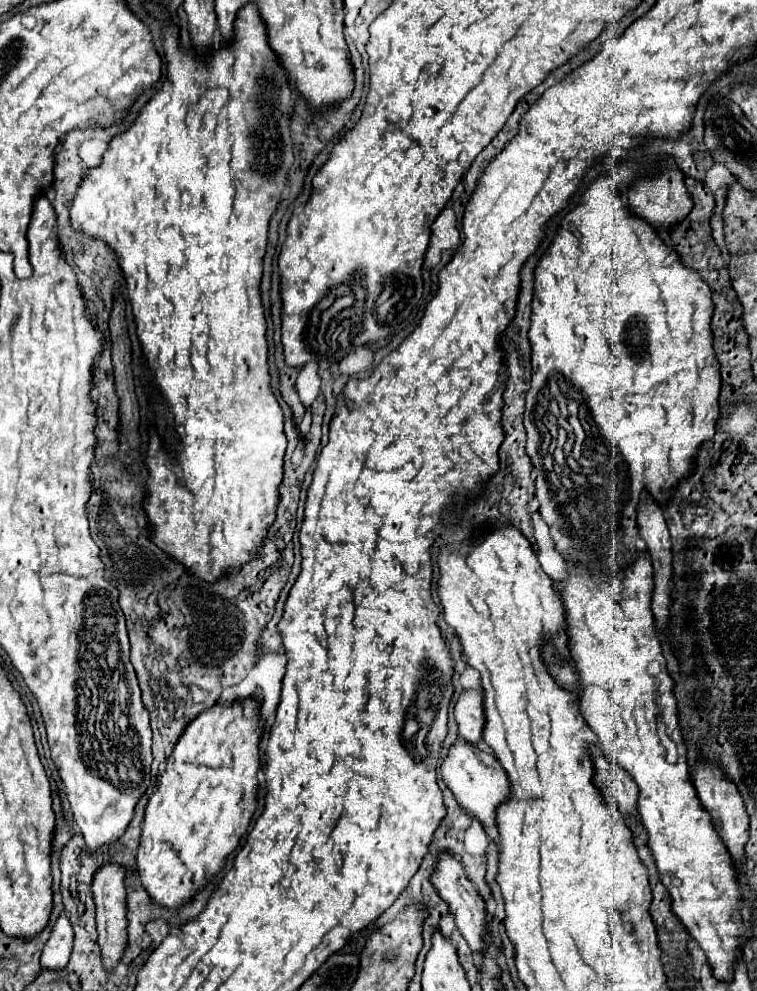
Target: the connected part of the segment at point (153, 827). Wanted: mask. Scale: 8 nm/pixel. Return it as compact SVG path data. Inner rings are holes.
M243 699L241 703L233 703L229 707L219 707L219 705L213 705L211 709L203 711L195 721L191 721L181 739L177 741L171 757L167 759L167 771L161 775L161 781L159 781L159 787L157 791L151 795L149 803L147 803L147 809L145 809L145 827L143 827L143 833L141 833L141 845L139 845L139 851L137 851L137 875L139 875L139 881L143 885L143 889L149 893L151 901L161 905L161 907L167 907L167 909L181 909L183 905L187 905L207 883L209 879L213 879L223 867L225 867L225 861L229 857L231 851L237 849L239 845L239 839L241 835L245 833L247 825L249 825L249 819L251 815L255 813L255 805L257 805L257 799L255 799L255 787L259 791L259 785L257 785L257 773L261 769L261 761L259 761L259 739L261 739L261 729L259 729L259 705L257 701L253 699Z

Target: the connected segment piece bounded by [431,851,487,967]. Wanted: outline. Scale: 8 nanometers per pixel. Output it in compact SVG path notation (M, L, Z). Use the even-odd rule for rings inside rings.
M439 851L437 853L437 863L435 863L435 869L433 869L433 875L431 875L431 883L435 887L435 891L439 893L439 897L449 905L449 911L455 915L455 921L457 921L457 927L461 931L461 935L467 939L471 951L473 951L473 959L475 959L475 965L481 967L481 951L483 951L483 939L481 939L481 933L485 931L487 927L487 913L485 913L485 901L479 899L479 893L475 889L475 885L469 881L467 873L465 873L465 867L461 863L461 859L451 853L451 851Z

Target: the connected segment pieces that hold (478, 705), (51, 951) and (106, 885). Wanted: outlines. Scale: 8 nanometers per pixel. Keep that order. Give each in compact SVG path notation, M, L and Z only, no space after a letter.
M463 689L455 705L455 721L459 725L459 737L473 745L483 745L483 695L477 689Z
M61 913L43 947L41 967L43 969L63 969L69 961L71 947L73 947L73 927L71 927L67 915Z
M105 863L97 869L93 877L93 901L97 907L97 933L99 933L99 947L101 947L101 963L107 973L115 971L119 961L123 959L123 953L127 949L127 887L125 887L125 867L119 863Z

